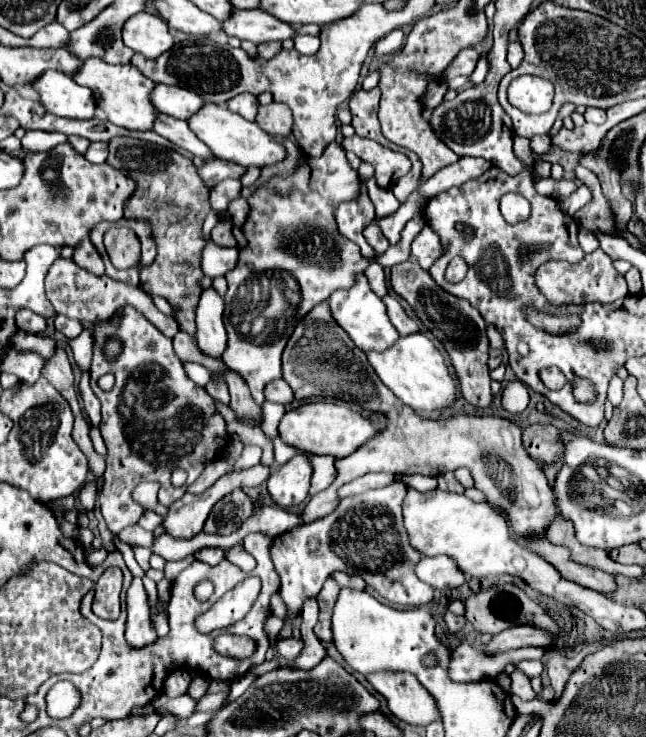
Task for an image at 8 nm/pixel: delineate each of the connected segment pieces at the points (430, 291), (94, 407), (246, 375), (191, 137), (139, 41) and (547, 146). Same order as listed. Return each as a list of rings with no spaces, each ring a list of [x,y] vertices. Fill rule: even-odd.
[[[405,260],[401,264],[391,266],[391,288],[409,302],[417,318],[427,326],[427,330],[443,344],[447,350],[451,364],[455,368],[457,380],[461,384],[463,398],[479,408],[487,408],[491,404],[491,378],[487,368],[489,358],[489,340],[487,340],[487,322],[467,300],[461,300],[449,292],[445,292],[427,270],[423,270],[415,260]]]
[[[81,372],[81,382],[79,382],[79,392],[81,392],[81,398],[83,398],[83,406],[85,406],[85,412],[91,420],[93,426],[99,426],[99,420],[101,420],[101,404],[99,400],[95,398],[91,386],[89,386],[89,374],[87,372]]]
[[[227,328],[227,336],[229,346],[223,352],[223,362],[245,380],[253,400],[261,406],[265,402],[265,384],[281,376],[281,352],[287,344],[287,336],[267,340],[265,344],[243,338],[235,328]]]
[[[159,114],[157,116],[157,124],[153,124],[153,130],[171,140],[175,146],[191,152],[193,156],[201,156],[203,160],[209,160],[213,158],[213,154],[209,152],[209,148],[189,130],[187,122],[185,120],[177,120],[173,116],[167,116],[167,114]]]
[[[139,12],[131,16],[121,30],[125,46],[143,54],[145,58],[157,58],[173,46],[173,36],[167,24],[149,12]]]
[[[533,136],[531,138],[531,148],[535,154],[543,156],[543,154],[551,154],[551,142],[547,140],[547,136]]]

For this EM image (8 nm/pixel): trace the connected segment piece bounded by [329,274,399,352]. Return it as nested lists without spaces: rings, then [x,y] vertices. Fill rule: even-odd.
[[[361,274],[357,276],[357,282],[353,288],[337,290],[337,292],[333,292],[333,296],[329,296],[329,308],[331,308],[333,320],[337,320],[337,324],[349,334],[349,338],[355,342],[355,346],[361,348],[363,352],[367,352],[367,350],[381,352],[399,338],[397,330],[393,328],[393,324],[389,322],[389,318],[385,314],[385,304],[381,302],[379,296],[373,294],[373,290],[367,284],[367,278]]]

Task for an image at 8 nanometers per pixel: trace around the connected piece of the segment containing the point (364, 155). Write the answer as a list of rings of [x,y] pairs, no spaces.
[[[343,136],[341,146],[347,152],[355,152],[363,162],[369,162],[375,168],[375,180],[377,186],[381,188],[389,188],[411,168],[411,162],[405,154],[393,152],[377,144],[375,140],[367,140],[359,136]]]

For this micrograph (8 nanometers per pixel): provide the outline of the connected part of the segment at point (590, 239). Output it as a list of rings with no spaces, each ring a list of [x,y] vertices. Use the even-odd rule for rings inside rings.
[[[581,227],[579,228],[578,232],[578,241],[585,254],[592,253],[599,247],[597,237],[591,231]]]

